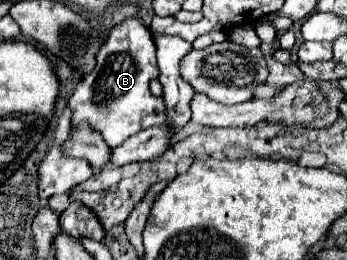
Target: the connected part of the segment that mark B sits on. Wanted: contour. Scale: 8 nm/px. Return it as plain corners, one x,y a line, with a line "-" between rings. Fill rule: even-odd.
126,18
124,22
114,26
108,42
96,56
96,68
88,76
84,76
70,98
70,106
74,110
72,124
76,126
78,122
88,122
112,148
144,128
164,124
164,100
152,96
148,88
150,80
158,78
154,50
156,46
152,34
142,20

